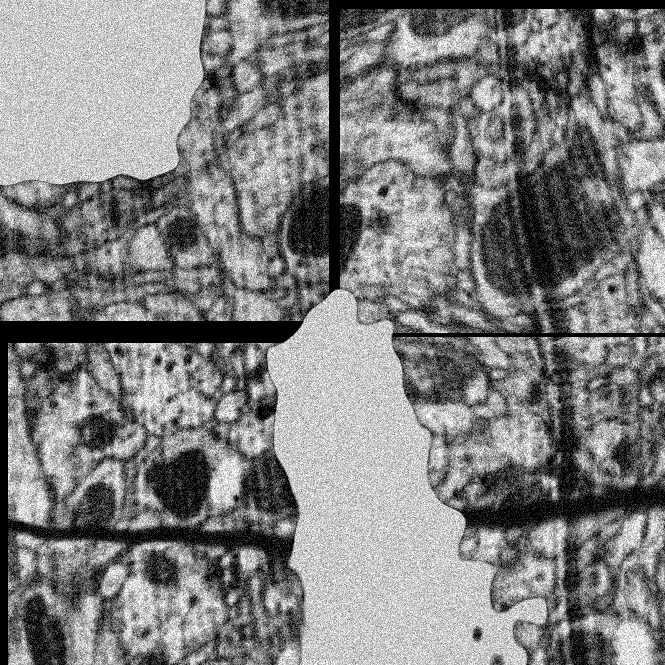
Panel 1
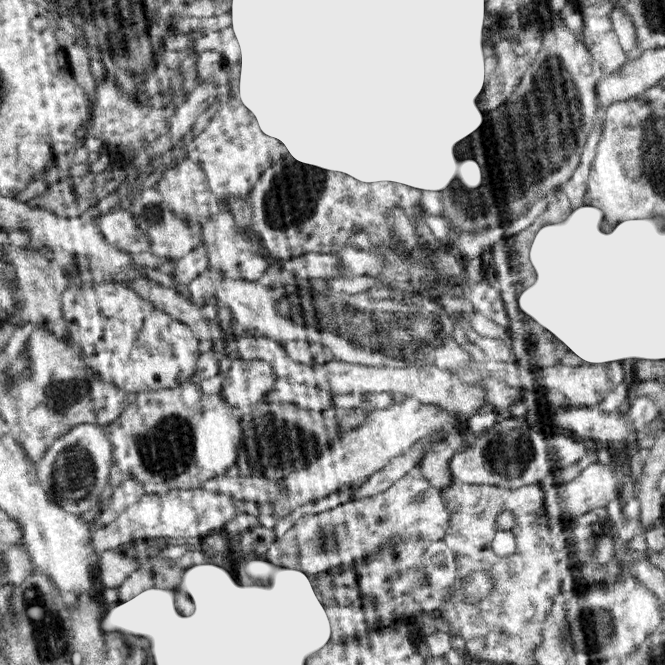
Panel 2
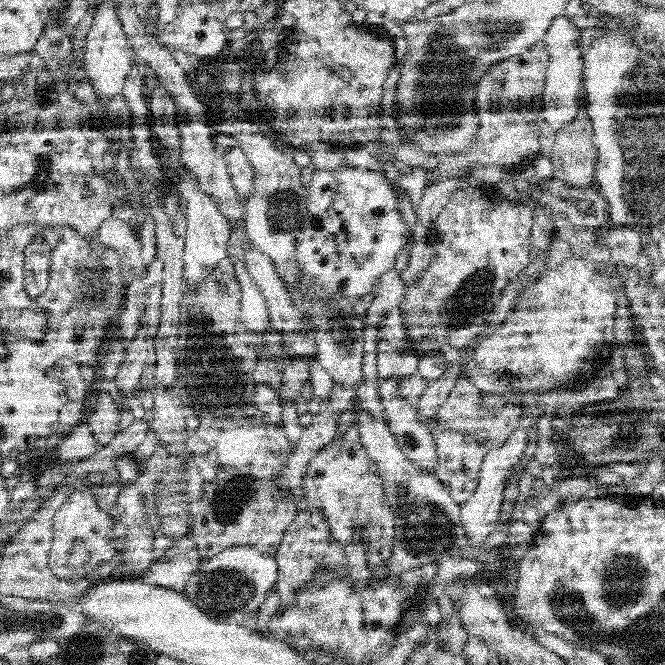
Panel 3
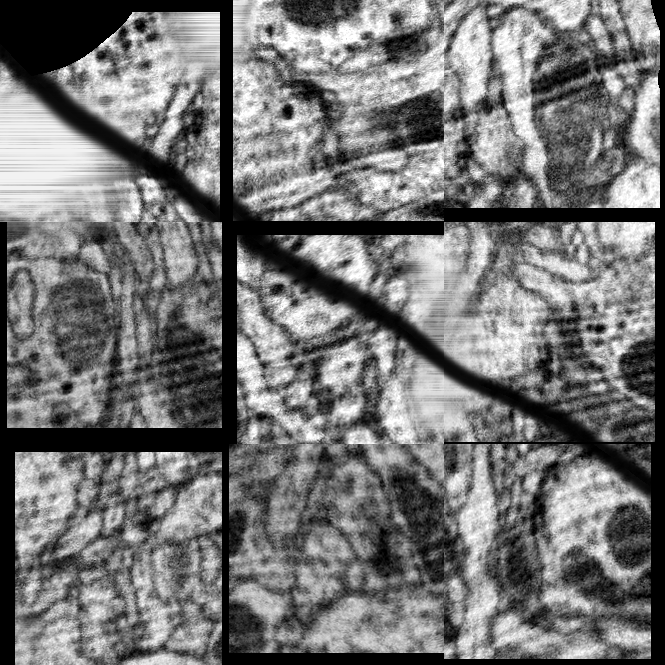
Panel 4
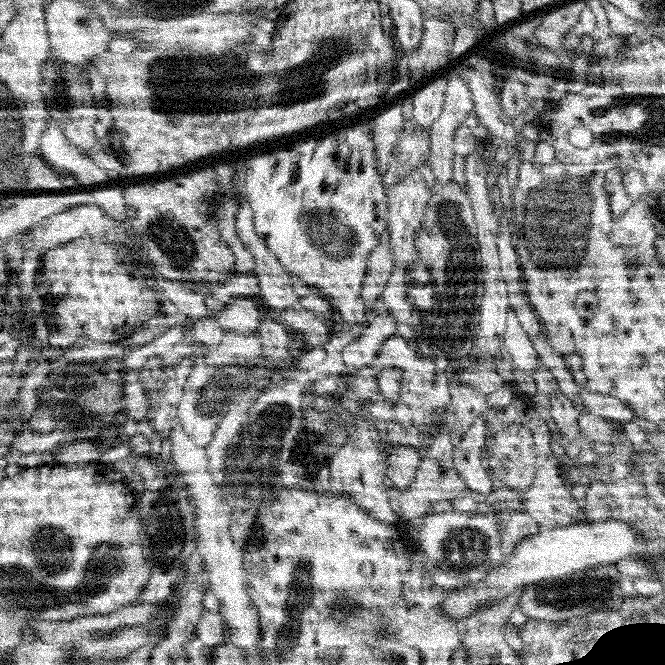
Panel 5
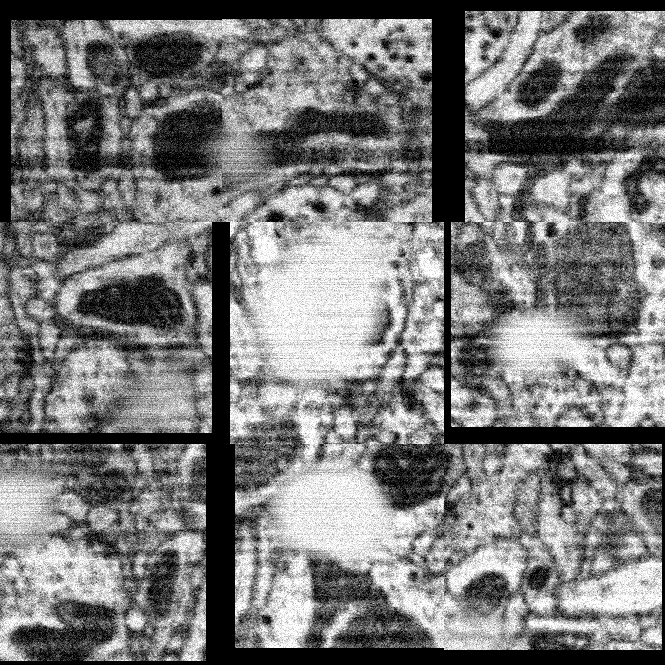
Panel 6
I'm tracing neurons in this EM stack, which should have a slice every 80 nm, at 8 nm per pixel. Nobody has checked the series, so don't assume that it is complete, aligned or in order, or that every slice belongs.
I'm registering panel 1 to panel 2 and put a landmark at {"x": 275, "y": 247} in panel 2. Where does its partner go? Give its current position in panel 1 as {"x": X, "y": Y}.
{"x": 293, "y": 265}

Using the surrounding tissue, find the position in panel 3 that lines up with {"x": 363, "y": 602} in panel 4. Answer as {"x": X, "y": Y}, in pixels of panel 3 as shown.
{"x": 339, "y": 564}

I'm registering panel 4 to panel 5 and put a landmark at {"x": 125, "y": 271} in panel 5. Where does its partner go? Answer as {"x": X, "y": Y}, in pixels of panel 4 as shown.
{"x": 478, "y": 323}

